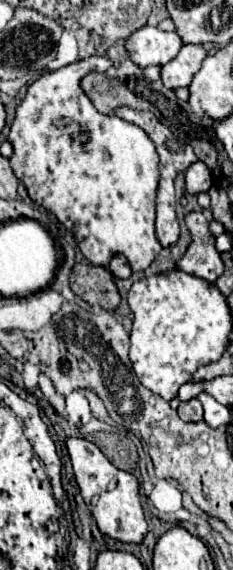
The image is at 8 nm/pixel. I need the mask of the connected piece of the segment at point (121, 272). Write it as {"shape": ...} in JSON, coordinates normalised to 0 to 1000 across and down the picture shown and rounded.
{"shape":[[[489,449],[481,456],[472,456],[472,477],[498,484],[498,488],[558,488],[558,481],[567,481],[567,474],[558,474],[558,467],[549,467],[549,456],[532,453],[532,449]]]}

